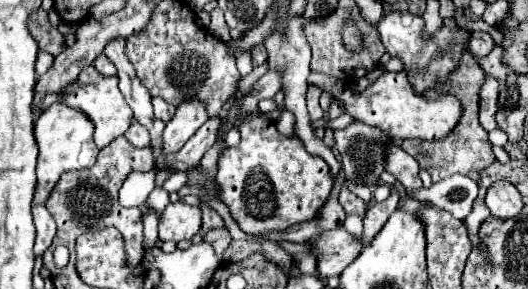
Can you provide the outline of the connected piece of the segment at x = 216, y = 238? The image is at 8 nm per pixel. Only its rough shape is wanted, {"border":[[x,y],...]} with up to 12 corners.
{"border":[[227,229],[209,231],[203,235],[219,261],[231,241]]}

